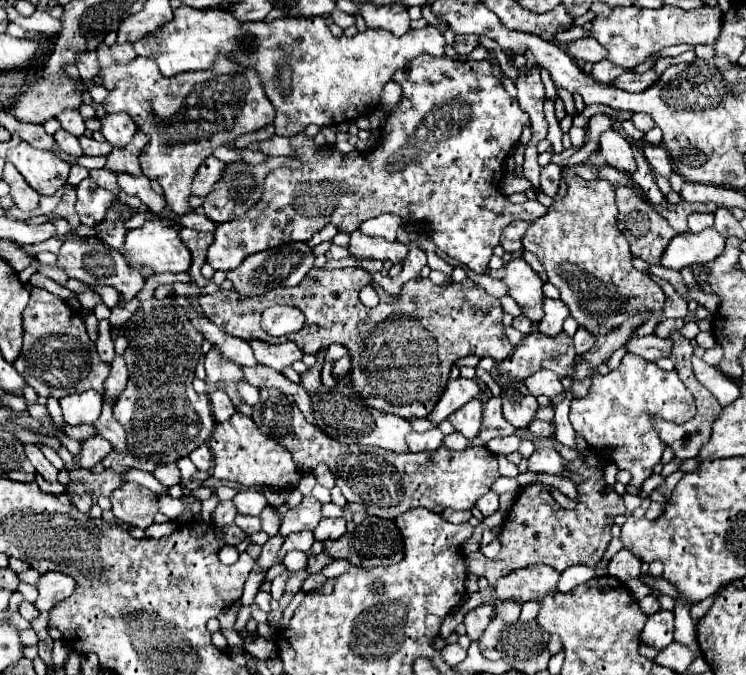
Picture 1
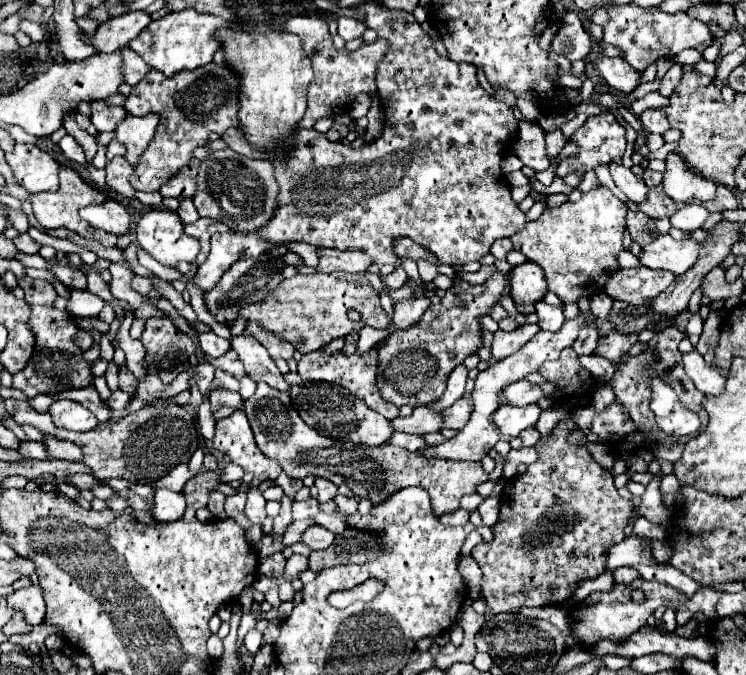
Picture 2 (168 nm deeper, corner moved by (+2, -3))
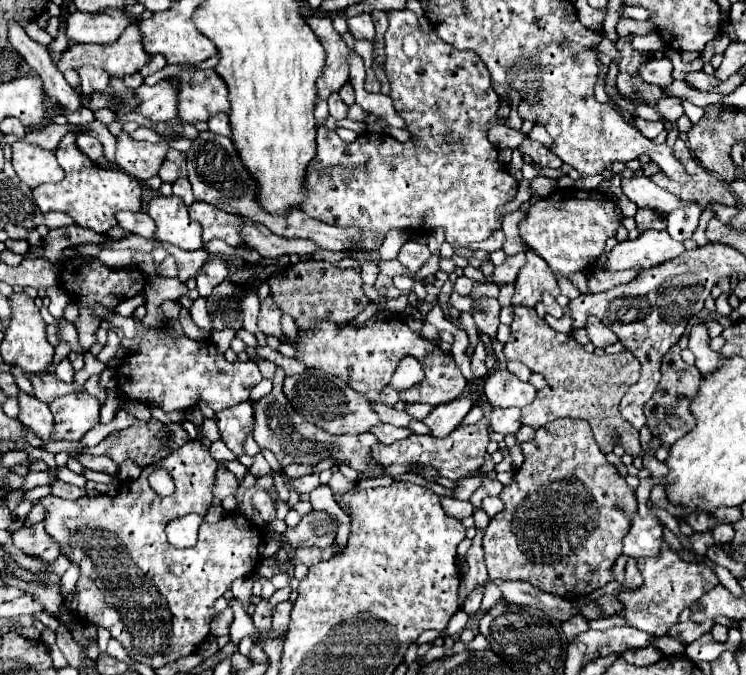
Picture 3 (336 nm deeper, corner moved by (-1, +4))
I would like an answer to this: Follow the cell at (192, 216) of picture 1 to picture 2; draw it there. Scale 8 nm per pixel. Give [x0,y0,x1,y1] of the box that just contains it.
[178,199,200,225]

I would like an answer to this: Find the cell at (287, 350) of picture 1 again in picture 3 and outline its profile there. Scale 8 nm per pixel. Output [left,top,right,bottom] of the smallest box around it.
[257,296,285,342]

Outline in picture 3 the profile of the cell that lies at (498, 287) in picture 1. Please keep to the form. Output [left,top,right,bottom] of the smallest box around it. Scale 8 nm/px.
[503,306,641,458]

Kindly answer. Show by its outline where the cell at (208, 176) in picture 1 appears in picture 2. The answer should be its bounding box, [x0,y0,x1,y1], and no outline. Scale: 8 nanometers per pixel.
[160,159,200,201]

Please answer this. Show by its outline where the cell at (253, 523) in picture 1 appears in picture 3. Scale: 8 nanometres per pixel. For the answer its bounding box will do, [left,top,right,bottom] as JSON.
[215,466,237,500]

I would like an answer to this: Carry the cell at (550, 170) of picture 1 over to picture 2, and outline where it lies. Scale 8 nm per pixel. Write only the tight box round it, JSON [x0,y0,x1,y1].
[514,121,550,171]

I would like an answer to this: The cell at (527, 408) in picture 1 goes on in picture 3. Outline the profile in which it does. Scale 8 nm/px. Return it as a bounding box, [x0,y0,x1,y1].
[489,408,521,436]

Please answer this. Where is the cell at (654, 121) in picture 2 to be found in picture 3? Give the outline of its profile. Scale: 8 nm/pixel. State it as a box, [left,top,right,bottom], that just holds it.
[655,98,683,122]

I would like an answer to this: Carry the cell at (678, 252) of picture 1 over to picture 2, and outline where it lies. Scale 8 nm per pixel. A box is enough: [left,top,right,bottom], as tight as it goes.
[640,235,702,275]

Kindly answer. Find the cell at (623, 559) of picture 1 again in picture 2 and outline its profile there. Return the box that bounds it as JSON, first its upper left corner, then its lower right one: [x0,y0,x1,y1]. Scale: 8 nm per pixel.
[614,567,640,585]

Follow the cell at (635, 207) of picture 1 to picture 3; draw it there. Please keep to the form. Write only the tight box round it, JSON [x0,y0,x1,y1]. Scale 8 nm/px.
[635,208,667,232]

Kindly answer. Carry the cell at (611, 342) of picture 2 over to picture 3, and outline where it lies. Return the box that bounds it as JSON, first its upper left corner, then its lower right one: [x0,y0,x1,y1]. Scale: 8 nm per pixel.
[585,316,617,348]

